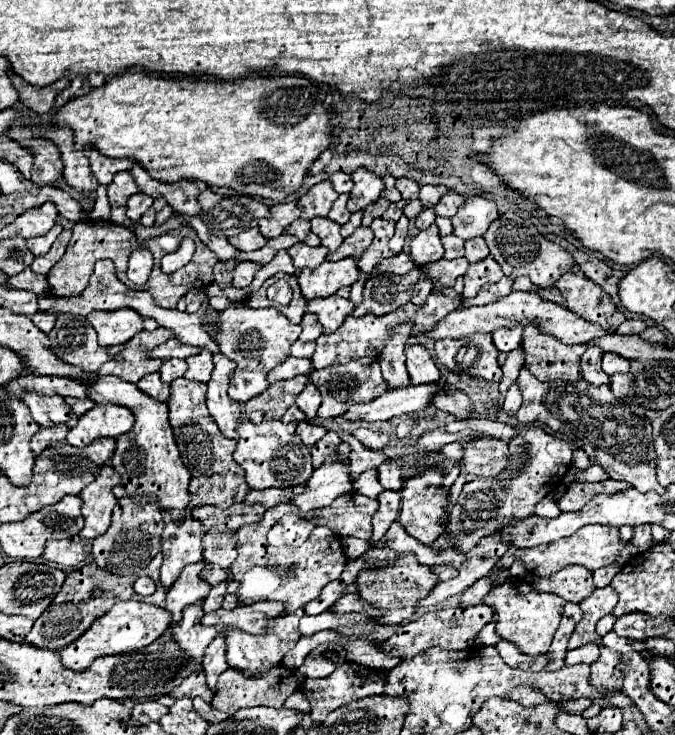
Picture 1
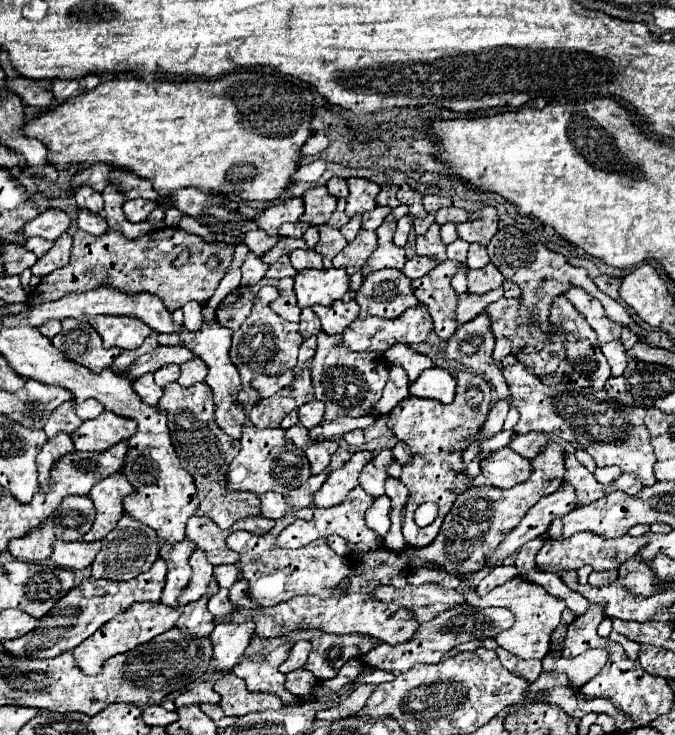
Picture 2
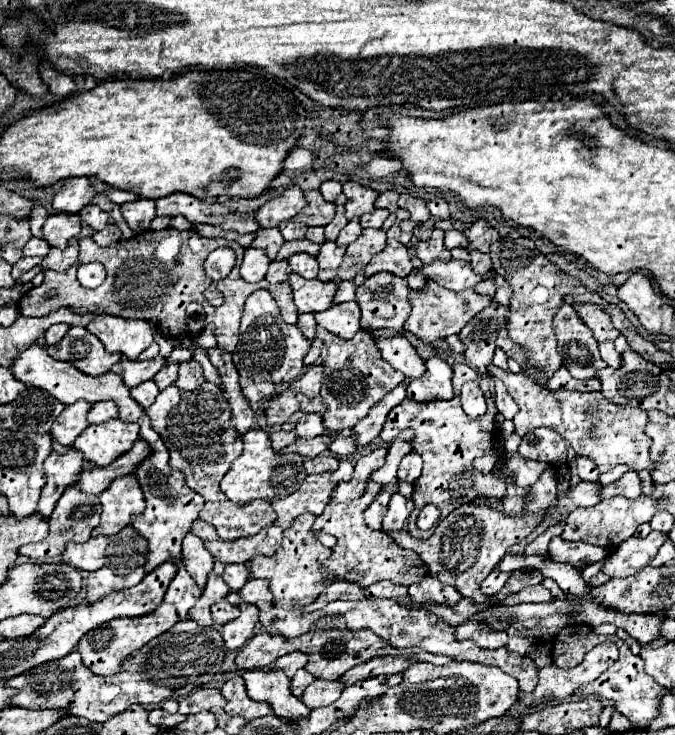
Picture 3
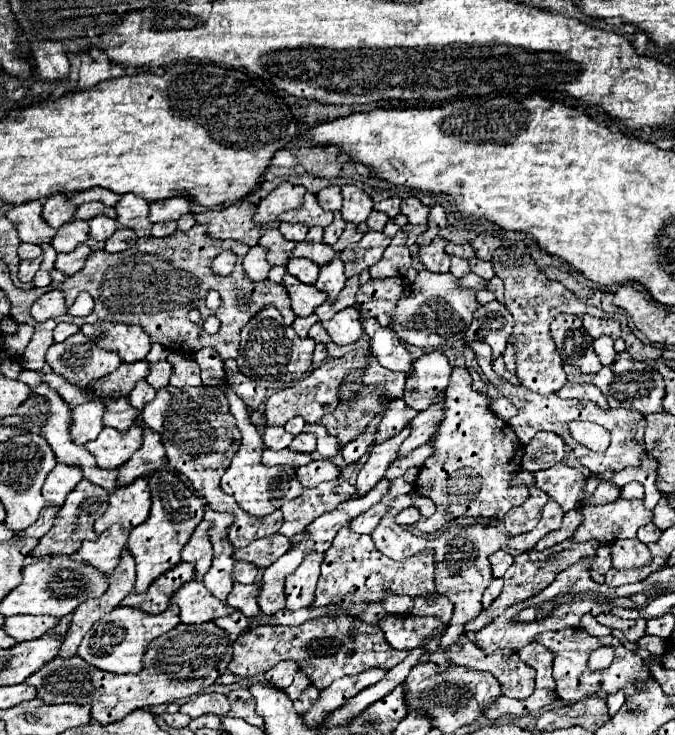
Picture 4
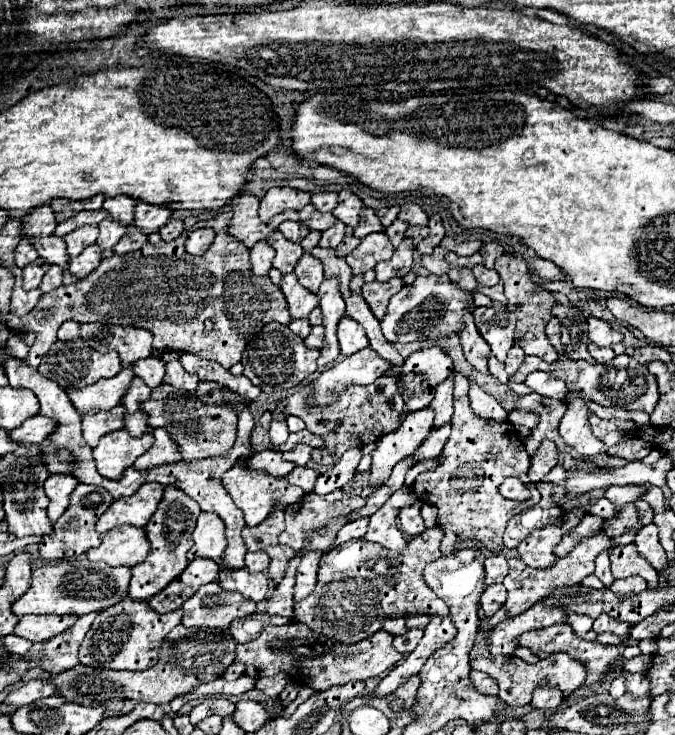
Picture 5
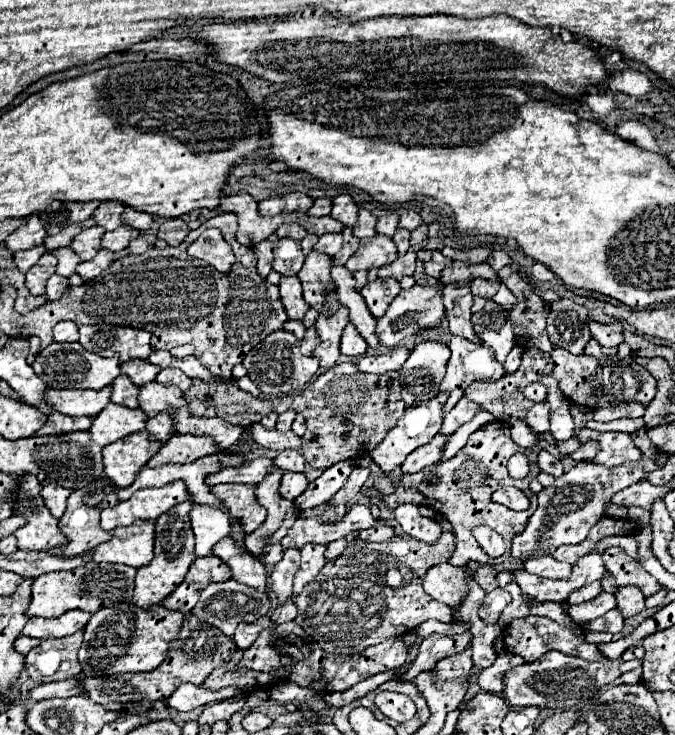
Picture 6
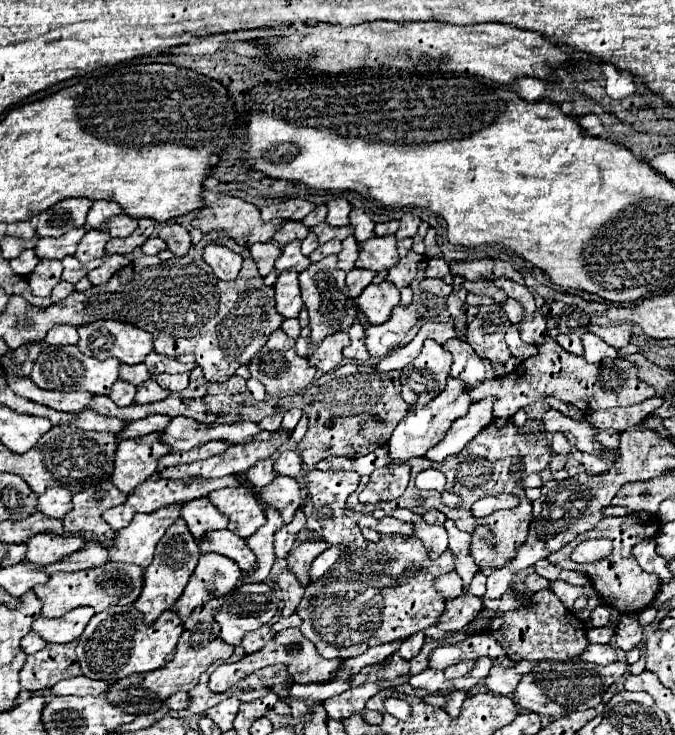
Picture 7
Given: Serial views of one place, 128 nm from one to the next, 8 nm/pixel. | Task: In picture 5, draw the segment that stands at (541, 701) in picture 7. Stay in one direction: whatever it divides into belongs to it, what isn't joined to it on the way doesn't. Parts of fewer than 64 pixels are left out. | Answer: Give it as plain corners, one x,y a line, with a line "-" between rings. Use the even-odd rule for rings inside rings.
564,654
556,656
554,660
544,658
544,660
536,662
536,664
526,664
524,660
520,660
516,656
478,656
478,658
470,660
470,666
474,670
490,674
500,686
498,696
510,706
530,704
532,690
542,682
550,682
552,686
560,686
560,690
564,694
572,694
574,690
580,688
580,684
584,682
584,676
586,676
586,668
580,662
576,662
576,660
572,660
570,656
564,656
-
640,654
637,657
628,659
627,664
620,662
620,666
622,666
623,671
646,674
652,666
652,656
650,658
649,655

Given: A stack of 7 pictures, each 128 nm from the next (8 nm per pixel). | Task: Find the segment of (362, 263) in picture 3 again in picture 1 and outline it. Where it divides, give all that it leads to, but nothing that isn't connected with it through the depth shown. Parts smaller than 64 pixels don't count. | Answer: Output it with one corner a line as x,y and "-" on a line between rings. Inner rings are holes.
360,226
360,228
356,228
354,234
350,234
348,238
344,238
344,242
340,244
340,248
336,252
330,252
326,256
326,260
332,260
334,262
334,260
340,260
340,258
346,258
346,256
360,258
362,252
370,246
372,238
374,238
372,230
366,228
366,226

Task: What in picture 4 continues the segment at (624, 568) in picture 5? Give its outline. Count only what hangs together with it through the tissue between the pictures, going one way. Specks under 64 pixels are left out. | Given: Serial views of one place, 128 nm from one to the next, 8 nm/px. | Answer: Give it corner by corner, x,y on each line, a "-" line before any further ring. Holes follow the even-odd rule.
638,538
616,540
610,546
610,552
612,552
614,568
638,568
640,564
648,564
650,560
650,552
646,544
642,544

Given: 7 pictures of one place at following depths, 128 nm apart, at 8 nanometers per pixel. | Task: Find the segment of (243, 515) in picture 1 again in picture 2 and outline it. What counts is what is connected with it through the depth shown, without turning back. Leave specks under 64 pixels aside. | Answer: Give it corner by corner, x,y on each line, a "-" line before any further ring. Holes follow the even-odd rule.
258,514
258,516
246,516
244,520
238,520
234,524
234,530
248,530
248,532
260,534
260,532
268,532
272,526
274,526
274,520
268,520
-
192,516
188,520
188,526
186,526
186,536
196,542
196,546
200,550
204,550
206,558
214,564
214,566
220,566
220,564
236,564
238,560
238,554
228,550
226,546
226,538
232,534
234,530
222,530
218,528
216,522
212,522
208,516

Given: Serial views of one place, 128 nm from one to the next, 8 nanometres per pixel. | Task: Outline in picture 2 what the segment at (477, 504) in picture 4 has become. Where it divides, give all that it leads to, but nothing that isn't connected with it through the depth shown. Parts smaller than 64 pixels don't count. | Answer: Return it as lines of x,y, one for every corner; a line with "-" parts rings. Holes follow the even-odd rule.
458,372
458,388
456,398
452,404
440,404
436,400
420,400
420,398
406,398
392,410
392,416
388,420
388,428
396,434
396,438
408,444
412,450
410,460
402,466
400,480
408,486
410,498
404,506
404,520
402,520
402,534
406,544
410,546
428,546
438,535
442,520
452,508
456,496
472,486
472,480
464,474
464,462
462,462
462,450
466,448
466,438
474,436
484,424
486,414
490,410
490,386
484,382
478,374
470,372
-
468,388
482,388
484,400
478,408
472,408
466,402
466,390
-
416,456
416,462
414,462
-
434,502
438,506
438,516
428,528
418,528
414,521
414,513
420,504

